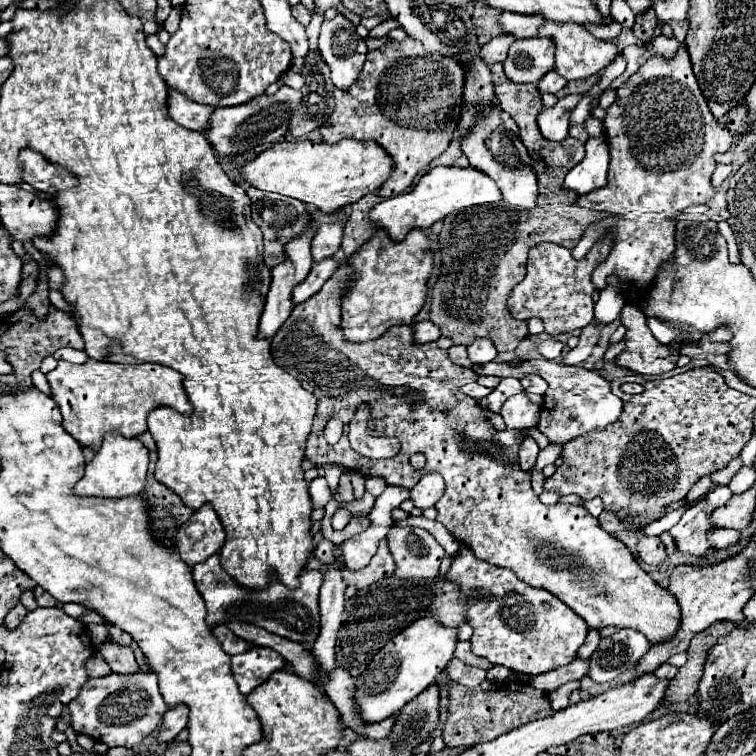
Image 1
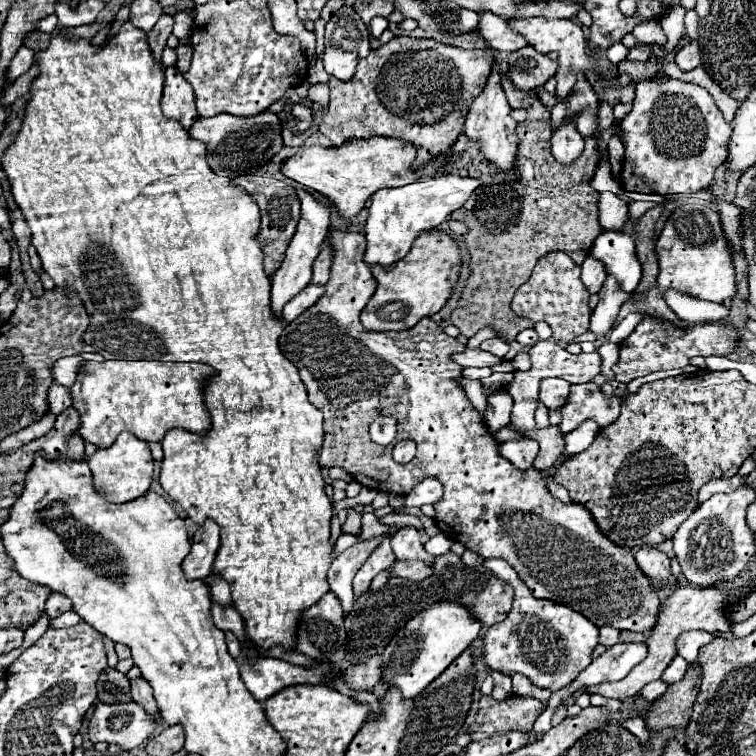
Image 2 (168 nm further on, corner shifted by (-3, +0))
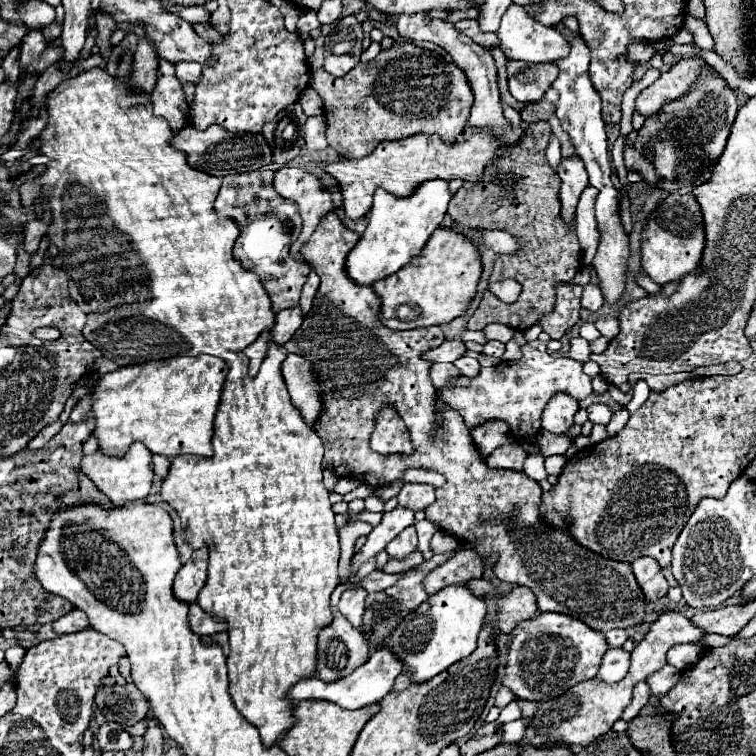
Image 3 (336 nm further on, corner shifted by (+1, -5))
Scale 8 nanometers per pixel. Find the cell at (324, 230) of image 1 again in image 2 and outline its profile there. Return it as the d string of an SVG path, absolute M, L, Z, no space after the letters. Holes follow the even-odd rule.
M326 244L326 246L322 248L322 252L318 254L316 262L314 262L314 276L312 276L312 282L314 282L314 284L326 284L326 282L328 282L332 258L334 258L332 246Z

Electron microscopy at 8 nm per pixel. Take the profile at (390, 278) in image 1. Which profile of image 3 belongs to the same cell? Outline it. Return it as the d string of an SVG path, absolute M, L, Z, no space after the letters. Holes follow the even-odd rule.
M456 229L434 231L418 259L392 277L380 279L372 285L382 299L380 321L390 329L416 329L442 325L464 315L476 295L482 269L482 257L470 239Z

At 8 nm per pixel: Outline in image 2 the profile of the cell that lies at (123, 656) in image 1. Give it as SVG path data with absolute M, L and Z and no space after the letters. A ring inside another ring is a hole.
M140 676L136 680L130 680L130 688L132 688L134 702L142 704L146 708L146 712L150 712L150 714L154 714L158 718L158 706L156 706L154 696L152 696L152 686Z

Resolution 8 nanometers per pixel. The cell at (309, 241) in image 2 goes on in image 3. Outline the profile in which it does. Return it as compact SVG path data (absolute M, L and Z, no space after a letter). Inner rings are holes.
M282 167L274 173L274 189L280 191L284 199L290 199L298 203L300 215L302 215L302 233L294 241L294 247L290 253L294 253L296 259L300 257L300 247L310 239L320 219L332 211L332 195L326 189L320 175L304 169L304 167Z

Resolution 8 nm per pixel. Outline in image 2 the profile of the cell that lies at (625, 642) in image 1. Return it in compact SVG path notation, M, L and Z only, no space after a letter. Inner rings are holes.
M620 642L620 644L610 646L586 670L582 670L582 674L578 674L578 678L574 682L570 682L562 690L552 692L548 708L540 714L532 731L536 734L546 732L552 726L552 716L562 706L562 700L570 698L576 690L580 690L582 686L594 686L594 684L602 684L602 682L622 680L634 666L638 666L646 658L646 654L648 654L648 648L644 642L640 642L640 644Z

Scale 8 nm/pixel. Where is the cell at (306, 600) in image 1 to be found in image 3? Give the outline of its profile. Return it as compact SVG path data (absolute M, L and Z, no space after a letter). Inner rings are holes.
M371 558L366 563L364 563L350 581L348 583L339 584L338 589L332 593L332 613L334 613L334 621L332 621L332 625L330 627L324 627L322 631L320 631L320 635L318 635L318 677L322 679L322 681L326 681L326 683L332 683L332 681L336 681L336 679L342 679L342 677L346 677L346 675L350 675L352 671L356 671L362 663L366 663L366 659L370 657L370 645L368 645L368 641L364 639L364 635L360 633L360 629L354 629L352 625L350 625L350 621L346 621L342 615L340 615L340 611L338 611L338 601L340 601L340 595L350 588L351 585L356 583L356 581L360 581L371 572L375 570L376 561L375 558Z

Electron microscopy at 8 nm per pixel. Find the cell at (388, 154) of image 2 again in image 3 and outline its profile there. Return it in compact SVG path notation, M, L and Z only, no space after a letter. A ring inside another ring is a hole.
M474 133L470 139L456 141L456 143L444 143L438 135L414 135L406 137L404 141L384 141L380 143L372 155L366 155L356 161L342 159L338 163L326 163L322 165L326 173L334 175L340 183L340 191L344 197L344 209L346 217L360 219L364 217L372 207L372 195L378 187L386 189L388 193L396 197L408 197L412 195L418 185L430 179L462 179L462 181L480 181L484 175L484 169L498 157L506 153L508 145L494 137L492 133Z

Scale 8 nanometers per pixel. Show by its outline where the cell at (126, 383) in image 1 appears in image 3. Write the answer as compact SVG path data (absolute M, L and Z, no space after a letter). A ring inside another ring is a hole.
M212 355L148 361L104 375L92 403L100 451L120 457L134 441L142 441L152 453L168 459L184 453L212 457L212 425L226 375L226 361Z

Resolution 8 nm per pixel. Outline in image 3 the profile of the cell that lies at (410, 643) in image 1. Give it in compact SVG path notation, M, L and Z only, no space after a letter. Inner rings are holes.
M448 585L436 595L430 595L420 607L410 611L398 623L390 639L390 649L402 659L404 669L412 675L414 681L432 679L474 651L486 613L486 601L470 593L466 585Z

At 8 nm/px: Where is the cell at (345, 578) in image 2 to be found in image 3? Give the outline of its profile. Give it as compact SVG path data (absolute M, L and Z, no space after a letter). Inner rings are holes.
M398 505L394 511L384 513L380 525L374 527L374 531L368 535L366 545L352 557L352 567L358 569L364 561L374 557L378 551L382 551L402 529L414 525L414 511L408 507Z

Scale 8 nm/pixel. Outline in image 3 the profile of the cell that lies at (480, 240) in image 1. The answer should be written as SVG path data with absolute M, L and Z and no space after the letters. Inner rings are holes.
M544 121L530 123L524 137L508 151L508 155L496 159L484 171L482 183L464 183L448 205L448 215L458 225L464 225L464 227L494 227L494 229L508 231L518 239L520 247L522 247L516 255L500 255L498 261L496 261L492 279L490 279L490 281L516 279L522 285L522 293L520 293L518 301L508 305L508 303L502 303L496 295L484 293L480 309L468 321L468 329L472 329L472 331L484 329L490 323L504 323L504 325L514 327L518 331L528 329L530 325L538 323L542 313L548 313L548 311L554 309L556 285L570 281L576 275L576 271L580 269L580 245L578 245L578 239L576 239L576 227L566 227L566 223L560 217L560 197L558 197L560 179L558 179L558 173L554 169L550 169L548 159L544 155L550 135L552 135L552 129L550 129L548 123L544 123Z

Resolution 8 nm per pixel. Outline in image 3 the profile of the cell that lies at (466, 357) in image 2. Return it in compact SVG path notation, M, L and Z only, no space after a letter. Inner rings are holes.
M444 341L442 345L426 351L426 353L422 355L422 359L432 361L432 363L436 363L436 361L450 361L450 363L452 363L452 361L456 361L458 357L462 357L464 351L466 351L466 347L464 347L462 341Z

